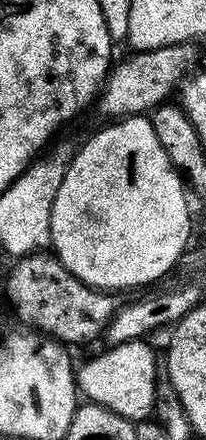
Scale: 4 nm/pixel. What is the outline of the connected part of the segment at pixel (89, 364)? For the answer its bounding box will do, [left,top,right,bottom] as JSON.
[76,340,159,422]

